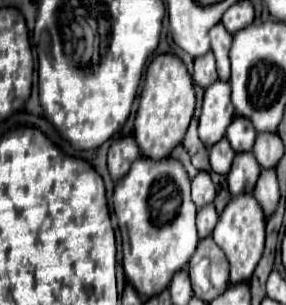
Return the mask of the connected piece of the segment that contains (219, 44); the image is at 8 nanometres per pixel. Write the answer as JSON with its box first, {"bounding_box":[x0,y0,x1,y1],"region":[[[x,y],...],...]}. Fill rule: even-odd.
{"bounding_box":[211,23,233,81],"region":[[[217,23],[211,31],[211,51],[215,53],[217,59],[217,73],[221,81],[229,81],[229,51],[231,51],[231,43],[233,43],[233,35],[229,31],[225,31],[223,23]]]}

